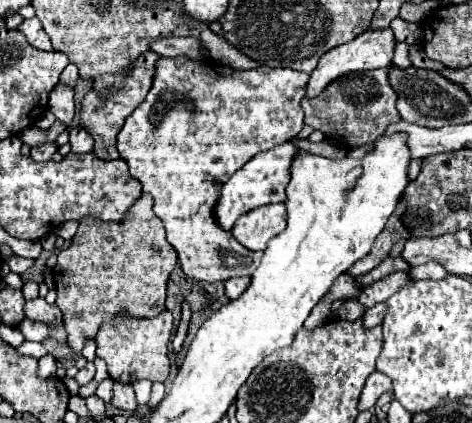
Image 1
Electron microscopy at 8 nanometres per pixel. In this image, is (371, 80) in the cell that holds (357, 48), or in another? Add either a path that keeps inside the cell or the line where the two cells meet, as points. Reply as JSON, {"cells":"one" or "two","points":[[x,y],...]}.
{"cells":"two","points":[[305,97],[317,97],[331,82],[345,74],[388,68]]}

